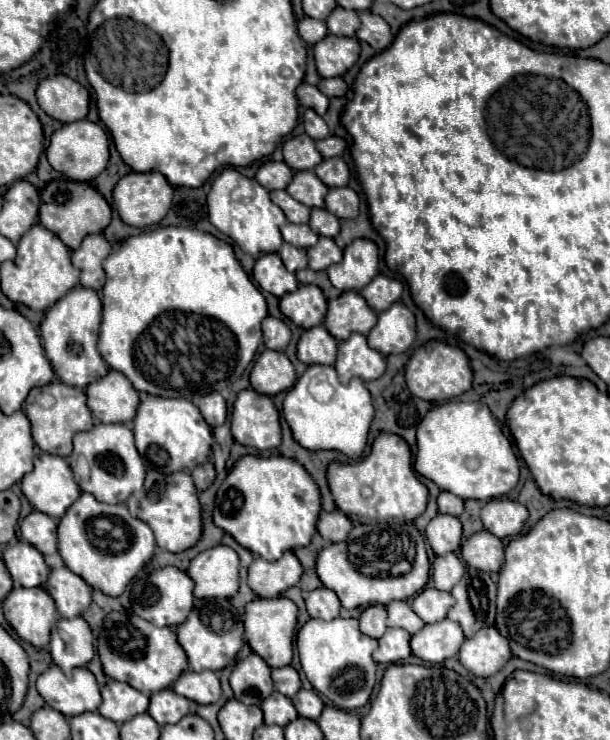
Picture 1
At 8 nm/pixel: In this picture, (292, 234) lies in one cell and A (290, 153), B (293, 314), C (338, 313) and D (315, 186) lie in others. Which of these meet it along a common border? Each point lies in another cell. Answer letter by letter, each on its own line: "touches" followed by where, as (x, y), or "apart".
A: apart
B: apart
C: apart
D: apart

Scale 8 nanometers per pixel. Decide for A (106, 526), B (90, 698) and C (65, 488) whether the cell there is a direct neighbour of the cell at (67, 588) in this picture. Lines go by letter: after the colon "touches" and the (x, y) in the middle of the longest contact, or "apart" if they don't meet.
A: touches (78, 575)
B: apart
C: apart

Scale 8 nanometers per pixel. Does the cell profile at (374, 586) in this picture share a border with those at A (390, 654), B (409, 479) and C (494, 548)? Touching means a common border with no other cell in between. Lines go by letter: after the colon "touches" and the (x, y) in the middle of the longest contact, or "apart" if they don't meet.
A: apart
B: touches (384, 521)
C: apart

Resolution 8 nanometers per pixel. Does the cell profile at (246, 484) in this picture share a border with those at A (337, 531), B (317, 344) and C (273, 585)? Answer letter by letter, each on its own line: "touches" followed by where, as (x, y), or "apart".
A: touches (317, 521)
B: apart
C: touches (273, 561)

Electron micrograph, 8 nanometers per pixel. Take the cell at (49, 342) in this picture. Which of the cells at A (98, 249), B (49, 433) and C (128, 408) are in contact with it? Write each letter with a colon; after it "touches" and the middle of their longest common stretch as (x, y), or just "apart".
A: touches (88, 288)
B: touches (69, 385)
C: touches (97, 379)

